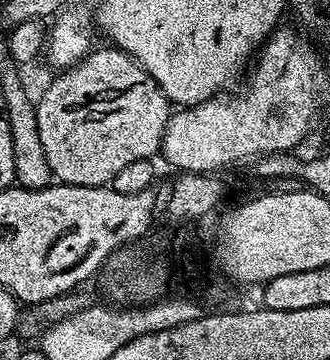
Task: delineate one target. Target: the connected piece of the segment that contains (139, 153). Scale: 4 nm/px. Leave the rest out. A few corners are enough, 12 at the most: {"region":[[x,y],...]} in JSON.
{"region":[[95,48],[36,101],[53,180],[109,186],[162,148],[172,102]]}

